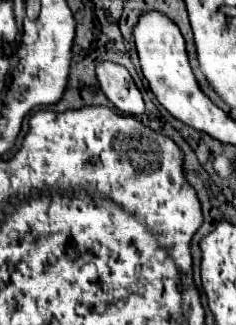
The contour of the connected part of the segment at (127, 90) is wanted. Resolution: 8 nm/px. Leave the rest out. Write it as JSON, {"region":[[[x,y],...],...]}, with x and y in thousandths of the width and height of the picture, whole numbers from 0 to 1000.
{"region":[[[419,194],[411,243],[453,305],[530,354],[606,348],[606,298],[547,218],[496,194]]]}

